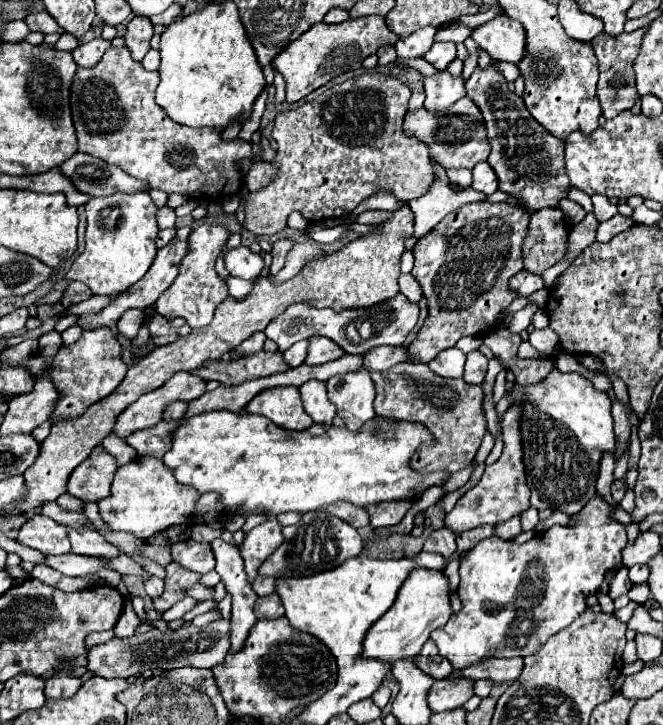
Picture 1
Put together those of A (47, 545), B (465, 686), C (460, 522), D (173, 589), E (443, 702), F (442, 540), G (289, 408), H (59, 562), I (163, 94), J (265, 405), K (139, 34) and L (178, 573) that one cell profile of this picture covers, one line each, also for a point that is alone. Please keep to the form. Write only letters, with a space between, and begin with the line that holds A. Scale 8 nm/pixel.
A
B E
C
D L
F
G J
H
I
K

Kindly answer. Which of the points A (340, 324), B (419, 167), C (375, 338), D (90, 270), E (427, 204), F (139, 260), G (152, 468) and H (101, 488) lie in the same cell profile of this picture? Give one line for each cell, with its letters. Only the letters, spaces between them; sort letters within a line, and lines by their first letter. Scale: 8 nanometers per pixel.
A C
B
D F
E
G
H

